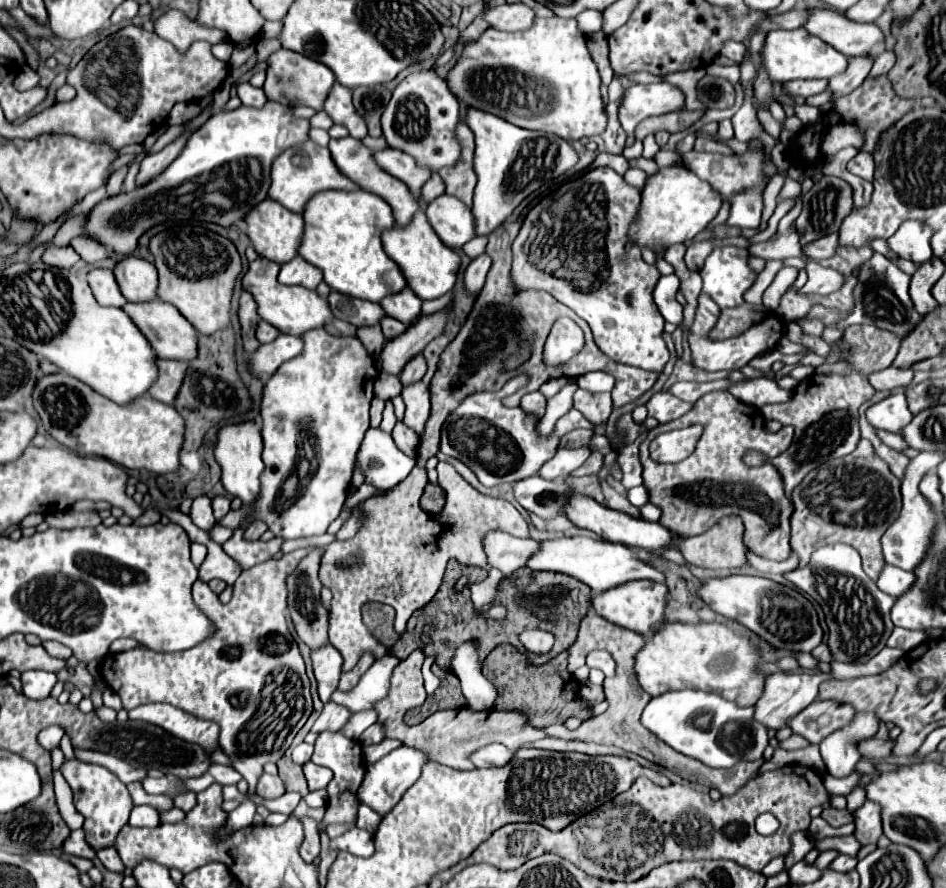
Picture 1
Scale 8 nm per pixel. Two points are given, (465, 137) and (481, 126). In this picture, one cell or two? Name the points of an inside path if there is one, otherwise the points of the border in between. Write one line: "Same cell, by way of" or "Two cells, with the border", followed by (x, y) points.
Two cells, with the border (467, 125), (467, 127), (469, 127), (471, 131)

